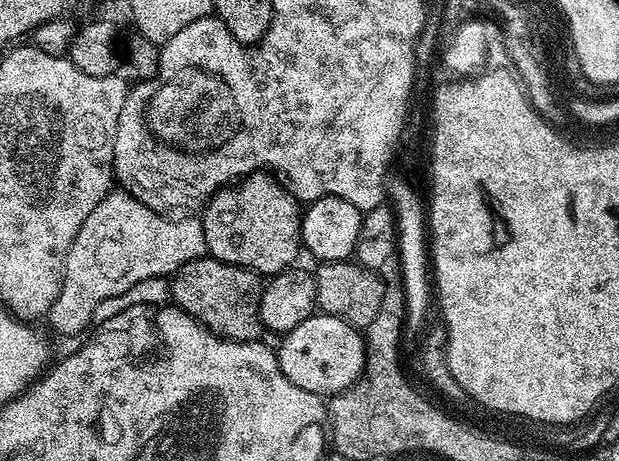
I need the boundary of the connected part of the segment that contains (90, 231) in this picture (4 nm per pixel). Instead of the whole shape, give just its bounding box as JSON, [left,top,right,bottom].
[46,191,206,333]

